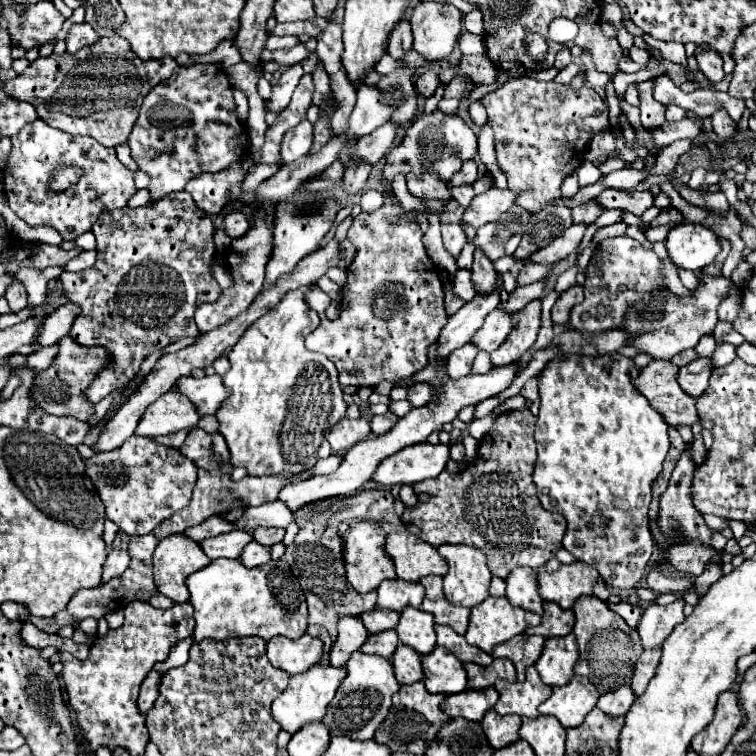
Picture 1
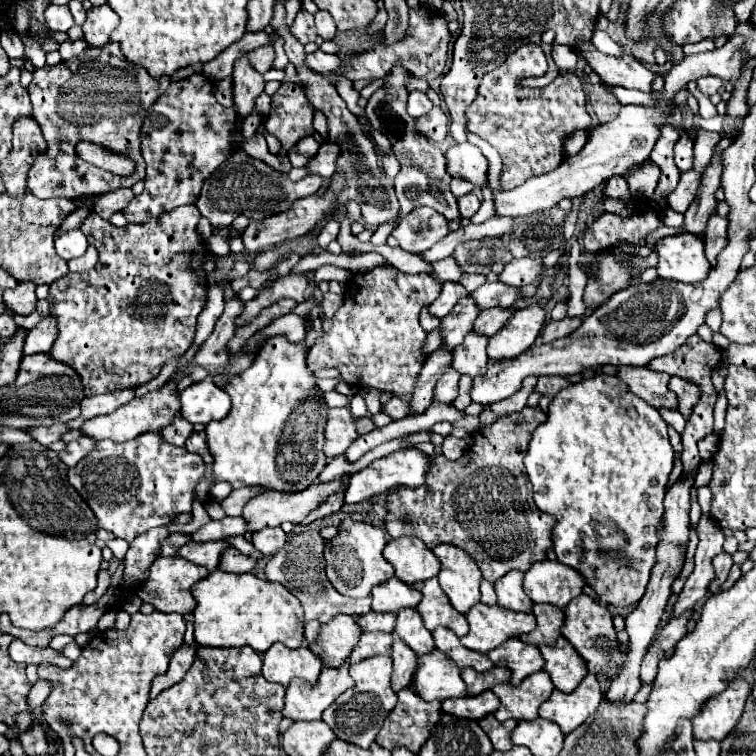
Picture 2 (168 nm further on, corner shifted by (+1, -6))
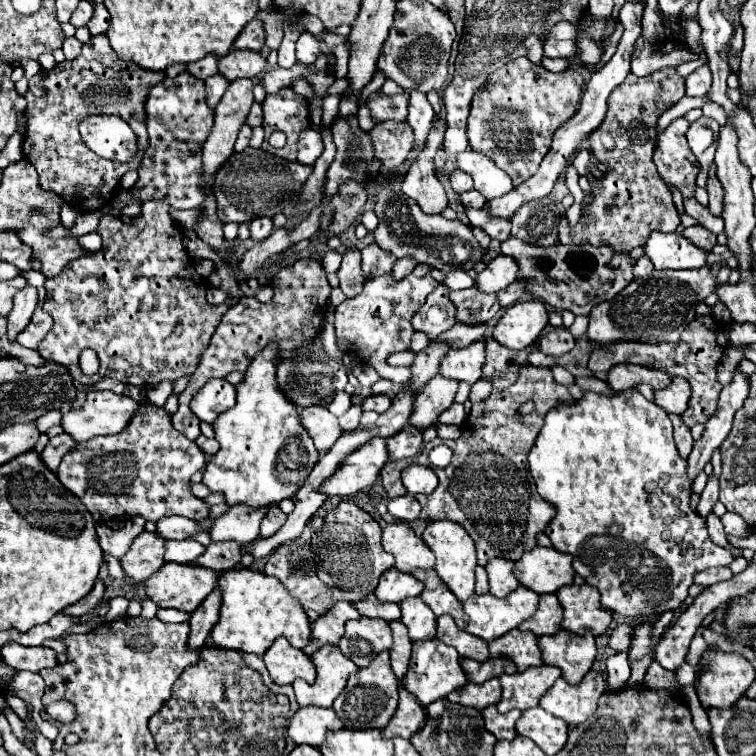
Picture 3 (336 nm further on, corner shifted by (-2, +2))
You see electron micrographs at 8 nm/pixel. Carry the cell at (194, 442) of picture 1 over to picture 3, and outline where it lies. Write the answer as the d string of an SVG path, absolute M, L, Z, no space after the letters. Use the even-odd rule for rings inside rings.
M199 435L199 437L195 439L195 443L197 443L199 449L205 451L207 455L215 455L215 453L219 451L219 443L217 443L217 439L207 439L205 435Z

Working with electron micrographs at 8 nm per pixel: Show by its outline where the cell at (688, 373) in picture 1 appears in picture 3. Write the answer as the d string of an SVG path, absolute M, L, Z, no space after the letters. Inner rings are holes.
M673 377L671 385L655 391L655 403L663 407L667 413L683 415L689 401L689 381L683 377Z

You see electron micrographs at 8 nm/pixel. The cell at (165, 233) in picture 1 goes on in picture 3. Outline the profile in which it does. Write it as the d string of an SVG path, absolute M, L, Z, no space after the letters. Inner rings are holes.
M145 201L141 209L145 211L133 217L129 225L113 215L103 217L97 227L103 244L101 251L91 257L83 257L81 267L79 259L75 259L75 263L71 261L61 275L45 281L47 295L43 309L55 323L51 329L53 337L45 337L37 351L41 351L45 361L65 365L81 385L93 385L103 377L113 377L125 385L143 387L157 385L165 379L177 381L181 375L193 373L201 361L205 345L209 345L211 335L215 333L215 327L232 306L228 298L218 306L207 302L207 279L197 275L195 263L185 247L185 235L169 215L167 203ZM85 347L93 349L101 361L101 369L95 377L85 377L79 369L79 353Z

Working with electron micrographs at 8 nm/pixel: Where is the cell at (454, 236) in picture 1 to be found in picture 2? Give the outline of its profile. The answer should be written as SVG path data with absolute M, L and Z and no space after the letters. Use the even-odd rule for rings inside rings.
M414 207L406 217L402 217L392 235L404 251L422 253L448 235L446 223L448 221L438 211L430 207Z

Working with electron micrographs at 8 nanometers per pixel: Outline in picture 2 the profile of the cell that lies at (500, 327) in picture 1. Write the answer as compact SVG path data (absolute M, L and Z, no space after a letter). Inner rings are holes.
M466 335L466 339L454 349L452 353L452 367L460 375L478 377L486 373L486 343L488 339L482 339L480 335Z

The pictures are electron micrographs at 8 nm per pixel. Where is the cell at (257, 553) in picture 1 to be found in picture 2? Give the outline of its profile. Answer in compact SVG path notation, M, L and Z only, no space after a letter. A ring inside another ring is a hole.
M228 547L220 555L218 569L228 571L228 573L250 573L254 569L254 565L256 565L256 559L252 559L248 555L242 555L234 547Z

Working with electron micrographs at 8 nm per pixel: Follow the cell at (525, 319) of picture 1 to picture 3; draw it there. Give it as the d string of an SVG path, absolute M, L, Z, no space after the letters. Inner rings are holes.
M539 299L517 301L497 321L493 339L509 349L527 349L547 325L547 307Z

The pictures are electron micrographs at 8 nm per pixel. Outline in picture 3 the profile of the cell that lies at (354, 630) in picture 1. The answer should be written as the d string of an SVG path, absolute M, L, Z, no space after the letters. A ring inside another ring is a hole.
M339 601L331 611L321 615L315 623L311 623L311 641L303 649L307 655L313 655L323 645L337 645L341 635L345 633L345 623L349 619L359 619L359 611L353 607L353 603Z

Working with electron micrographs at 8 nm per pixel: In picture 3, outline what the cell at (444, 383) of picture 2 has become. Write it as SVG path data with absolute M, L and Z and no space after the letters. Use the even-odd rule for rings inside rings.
M435 375L417 395L413 415L411 415L411 425L423 431L431 423L437 421L437 417L451 407L455 401L459 383L455 379L445 379L443 375Z

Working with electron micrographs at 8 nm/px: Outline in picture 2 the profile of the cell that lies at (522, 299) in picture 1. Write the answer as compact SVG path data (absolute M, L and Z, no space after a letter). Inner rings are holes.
M494 307L494 311L482 311L478 315L478 319L474 321L474 325L472 325L472 333L484 335L484 337L492 337L494 333L498 333L506 325L510 315L512 315L510 309L502 311L502 309Z

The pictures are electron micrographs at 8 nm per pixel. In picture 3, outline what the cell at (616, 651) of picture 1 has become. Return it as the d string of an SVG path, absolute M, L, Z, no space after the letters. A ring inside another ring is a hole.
M569 585L561 587L557 593L559 603L563 605L563 629L577 635L593 633L603 635L611 625L611 611L605 611L599 603L599 591L591 585Z

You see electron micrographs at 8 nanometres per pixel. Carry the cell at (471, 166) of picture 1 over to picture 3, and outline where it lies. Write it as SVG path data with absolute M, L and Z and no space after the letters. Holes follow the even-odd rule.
M453 171L451 173L451 187L455 193L465 193L465 191L473 189L473 179L469 175L465 175L463 171Z

